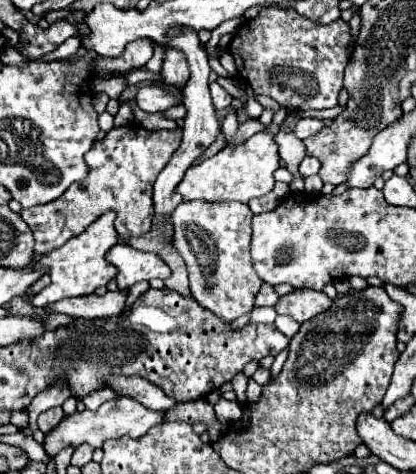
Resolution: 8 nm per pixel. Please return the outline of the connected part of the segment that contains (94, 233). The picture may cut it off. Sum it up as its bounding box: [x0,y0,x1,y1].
[31,212,119,306]

